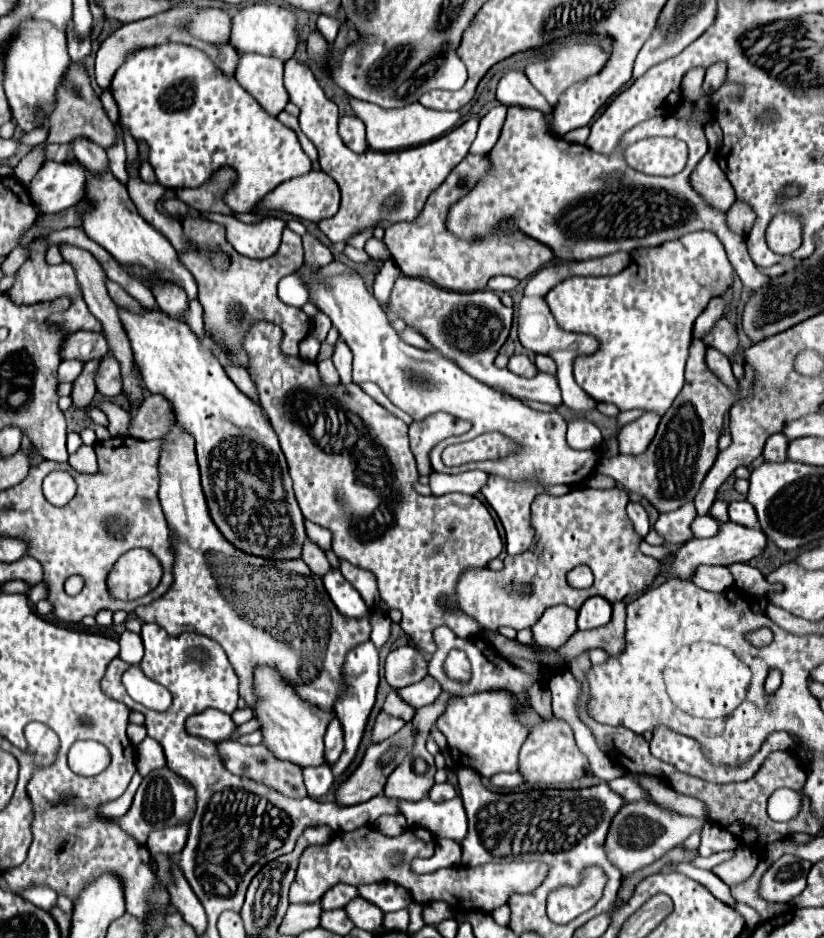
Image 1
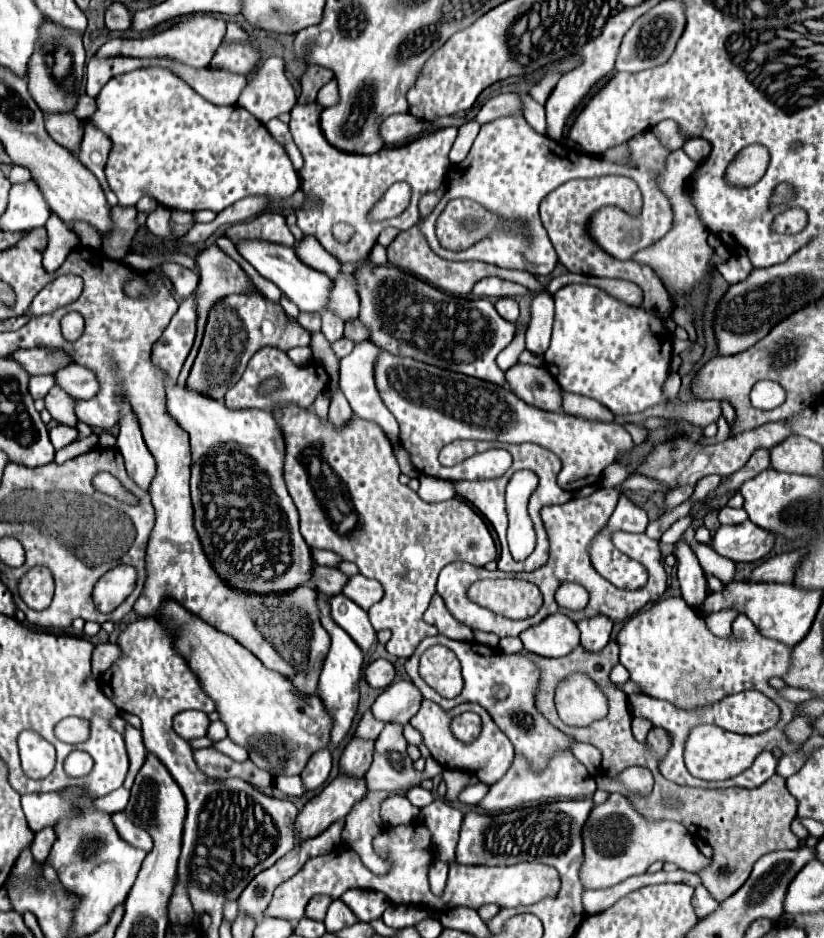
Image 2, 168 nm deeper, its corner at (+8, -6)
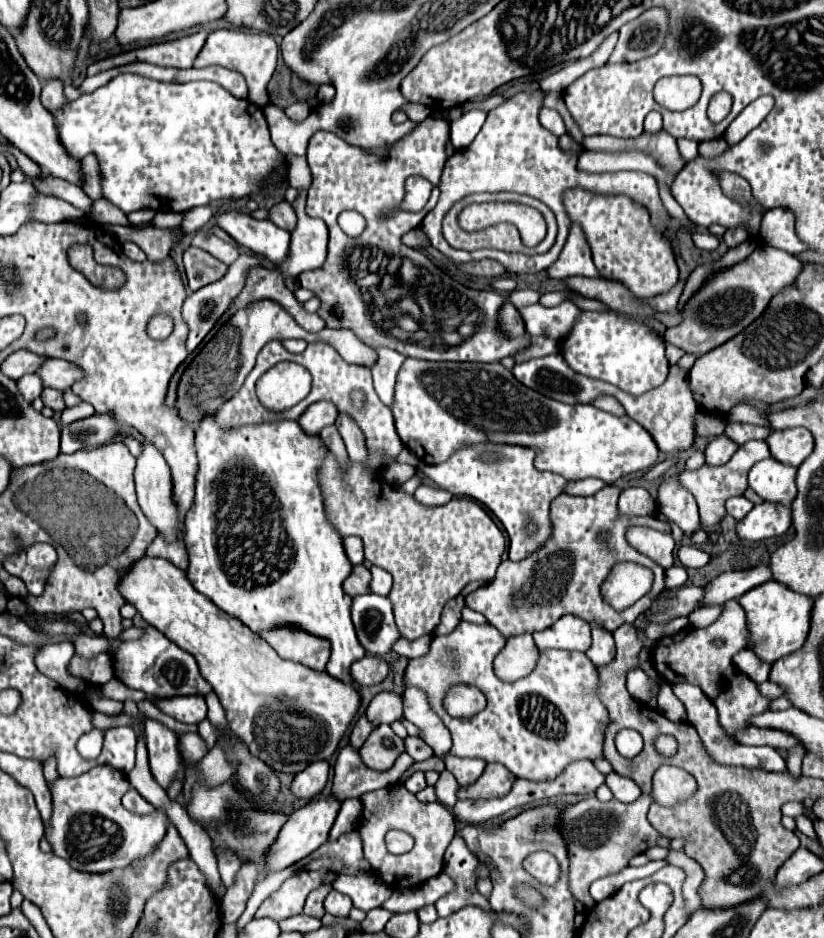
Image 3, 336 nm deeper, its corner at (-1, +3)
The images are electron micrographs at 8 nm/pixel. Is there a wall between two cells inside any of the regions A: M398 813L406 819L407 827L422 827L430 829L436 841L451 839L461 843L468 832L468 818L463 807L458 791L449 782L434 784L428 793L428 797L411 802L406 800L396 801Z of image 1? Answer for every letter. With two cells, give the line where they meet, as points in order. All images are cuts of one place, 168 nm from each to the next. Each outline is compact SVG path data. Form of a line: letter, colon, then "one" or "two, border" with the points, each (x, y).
A: two, border (458, 794), (450, 799), (438, 802), (428, 798)

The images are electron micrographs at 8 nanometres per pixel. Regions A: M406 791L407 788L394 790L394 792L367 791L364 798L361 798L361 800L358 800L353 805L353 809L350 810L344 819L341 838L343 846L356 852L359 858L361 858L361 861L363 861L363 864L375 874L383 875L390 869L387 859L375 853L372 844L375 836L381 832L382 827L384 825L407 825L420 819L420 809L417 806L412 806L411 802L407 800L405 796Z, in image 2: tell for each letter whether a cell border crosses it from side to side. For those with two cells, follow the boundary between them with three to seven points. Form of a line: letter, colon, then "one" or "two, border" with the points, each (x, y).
A: two, border (404, 795), (392, 795), (379, 805), (379, 817), (383, 825)

